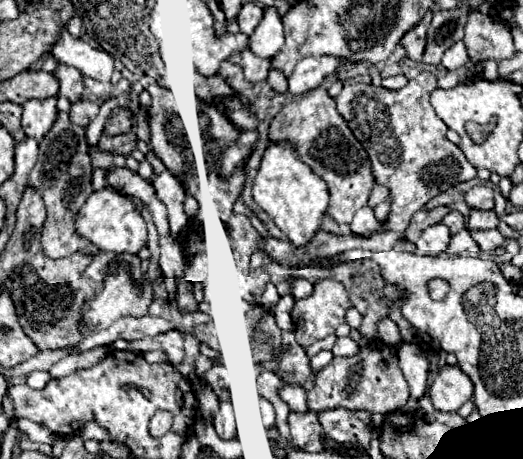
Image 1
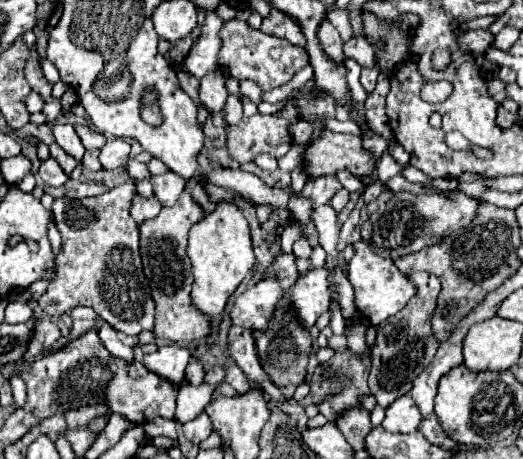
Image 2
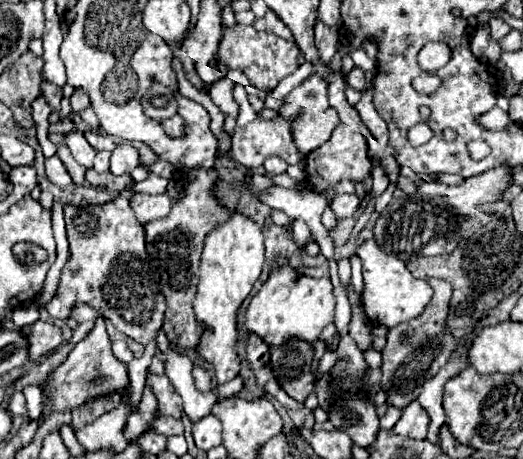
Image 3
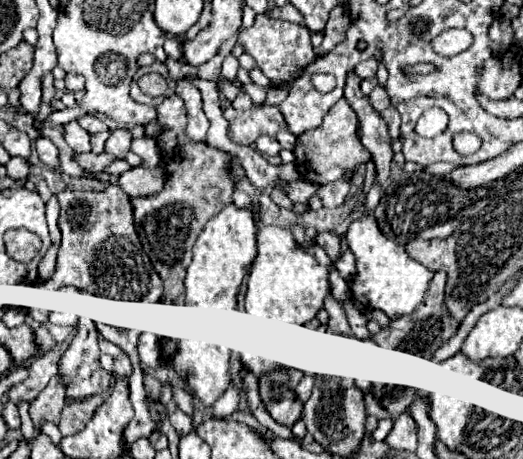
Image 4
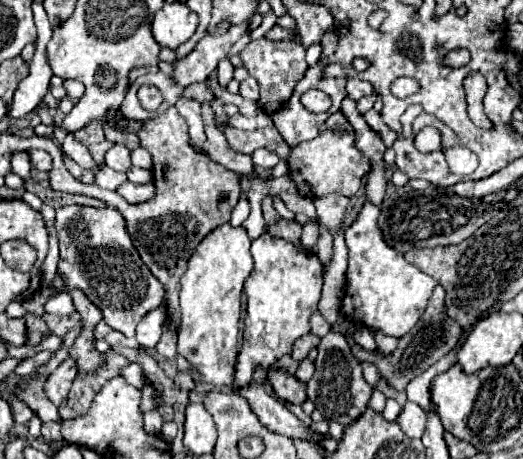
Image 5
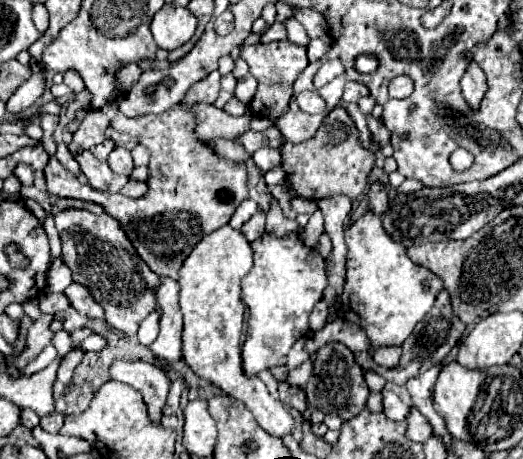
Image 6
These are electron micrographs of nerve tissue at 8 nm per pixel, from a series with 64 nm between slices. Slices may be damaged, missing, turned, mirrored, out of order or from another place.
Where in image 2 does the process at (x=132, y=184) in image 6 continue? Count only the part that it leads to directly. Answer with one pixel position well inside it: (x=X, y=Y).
(x=143, y=208)

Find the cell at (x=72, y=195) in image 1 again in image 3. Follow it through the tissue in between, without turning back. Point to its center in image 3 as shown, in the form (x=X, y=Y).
(x=416, y=350)

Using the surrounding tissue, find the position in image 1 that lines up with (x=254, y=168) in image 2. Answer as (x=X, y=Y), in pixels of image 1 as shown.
(x=315, y=281)

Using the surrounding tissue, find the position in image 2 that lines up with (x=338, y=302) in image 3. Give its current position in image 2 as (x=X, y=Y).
(x=329, y=298)

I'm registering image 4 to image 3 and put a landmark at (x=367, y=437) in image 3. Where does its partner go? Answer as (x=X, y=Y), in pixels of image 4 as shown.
(x=353, y=454)

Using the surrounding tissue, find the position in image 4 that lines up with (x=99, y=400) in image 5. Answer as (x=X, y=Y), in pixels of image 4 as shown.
(x=95, y=415)

